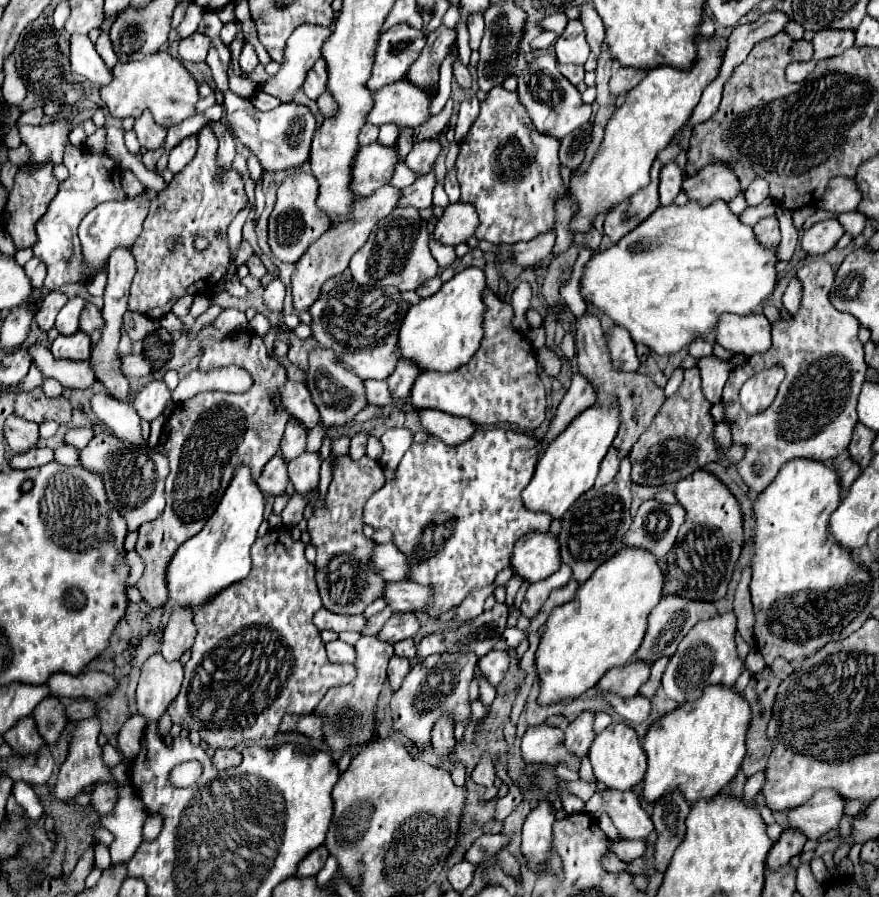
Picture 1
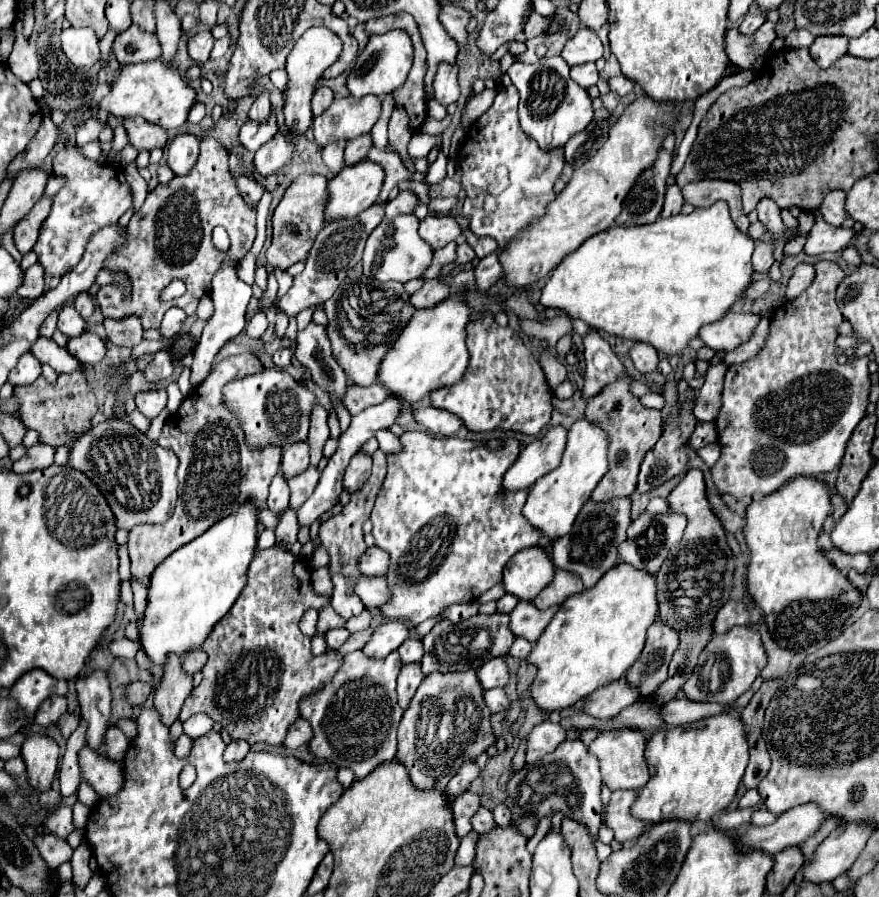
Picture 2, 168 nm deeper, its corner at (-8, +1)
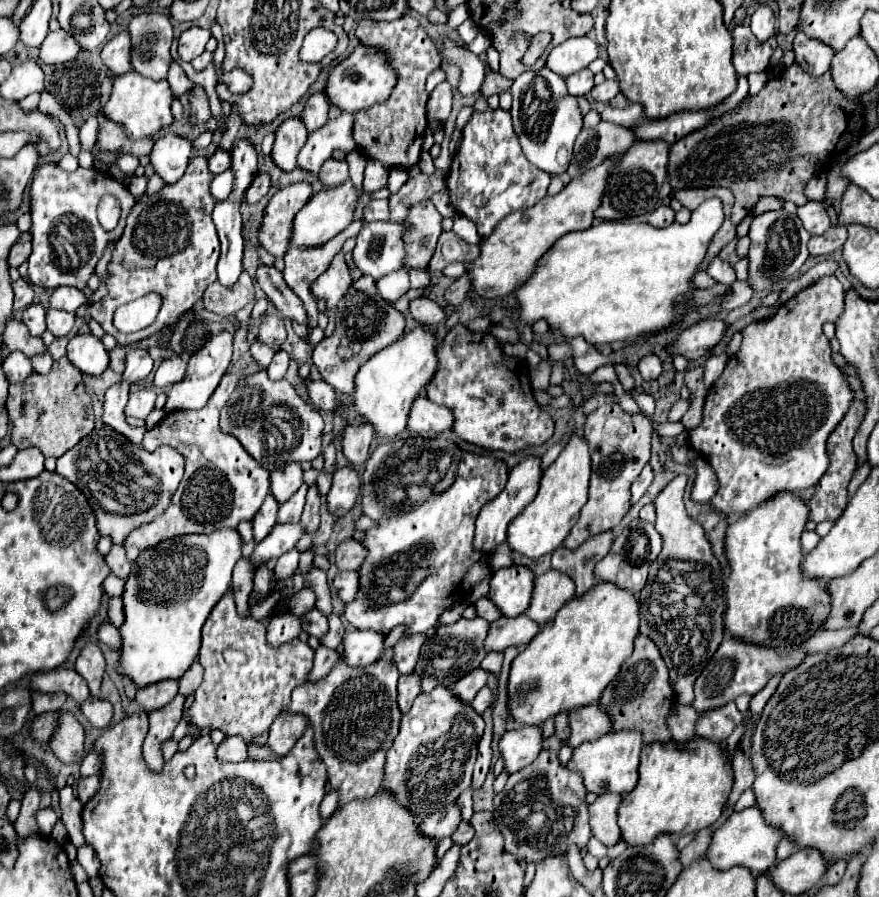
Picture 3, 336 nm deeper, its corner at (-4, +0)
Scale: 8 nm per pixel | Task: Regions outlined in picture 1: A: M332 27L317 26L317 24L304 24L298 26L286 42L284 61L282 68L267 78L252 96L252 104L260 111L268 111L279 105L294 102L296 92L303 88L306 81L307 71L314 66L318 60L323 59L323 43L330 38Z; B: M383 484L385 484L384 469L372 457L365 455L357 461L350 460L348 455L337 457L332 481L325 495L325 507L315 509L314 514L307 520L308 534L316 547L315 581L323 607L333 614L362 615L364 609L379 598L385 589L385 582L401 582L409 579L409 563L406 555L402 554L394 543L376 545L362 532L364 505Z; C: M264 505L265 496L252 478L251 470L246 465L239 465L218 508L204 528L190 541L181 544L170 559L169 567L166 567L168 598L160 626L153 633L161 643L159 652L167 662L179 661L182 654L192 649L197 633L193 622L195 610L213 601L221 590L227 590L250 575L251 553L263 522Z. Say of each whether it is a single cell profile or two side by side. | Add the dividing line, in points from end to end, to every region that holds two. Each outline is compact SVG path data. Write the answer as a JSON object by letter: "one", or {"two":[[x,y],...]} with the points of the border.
{"A":{"two":[[259,89],[273,95],[281,104]]},"B":{"two":[[375,544],[370,560],[374,570],[385,581]]},"C":{"two":[[193,612],[186,606],[177,607],[166,622],[161,642]]}}

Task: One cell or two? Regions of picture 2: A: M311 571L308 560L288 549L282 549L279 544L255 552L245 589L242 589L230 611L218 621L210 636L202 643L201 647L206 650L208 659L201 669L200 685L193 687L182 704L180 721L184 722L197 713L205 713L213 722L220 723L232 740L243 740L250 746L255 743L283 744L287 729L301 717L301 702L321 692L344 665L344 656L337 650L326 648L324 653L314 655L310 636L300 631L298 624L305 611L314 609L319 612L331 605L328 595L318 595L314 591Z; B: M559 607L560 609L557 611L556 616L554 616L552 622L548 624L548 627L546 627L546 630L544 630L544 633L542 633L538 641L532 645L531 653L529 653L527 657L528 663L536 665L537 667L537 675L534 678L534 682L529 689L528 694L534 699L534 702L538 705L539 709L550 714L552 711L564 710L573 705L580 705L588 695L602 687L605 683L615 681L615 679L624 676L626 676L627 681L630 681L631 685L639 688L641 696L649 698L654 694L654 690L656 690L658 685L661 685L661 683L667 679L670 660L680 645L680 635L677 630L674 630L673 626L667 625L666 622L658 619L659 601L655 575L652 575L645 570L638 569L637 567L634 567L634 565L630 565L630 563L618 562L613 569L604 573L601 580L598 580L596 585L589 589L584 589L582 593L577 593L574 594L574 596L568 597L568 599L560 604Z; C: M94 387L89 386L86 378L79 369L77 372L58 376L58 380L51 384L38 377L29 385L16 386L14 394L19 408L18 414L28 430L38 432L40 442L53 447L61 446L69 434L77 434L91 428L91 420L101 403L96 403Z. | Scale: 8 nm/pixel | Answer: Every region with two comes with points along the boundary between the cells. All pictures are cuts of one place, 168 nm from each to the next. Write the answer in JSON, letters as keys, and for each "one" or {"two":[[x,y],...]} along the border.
{"A":"one","B":{"two":[[657,618],[647,628],[644,645],[625,673],[626,675]]},"C":"one"}

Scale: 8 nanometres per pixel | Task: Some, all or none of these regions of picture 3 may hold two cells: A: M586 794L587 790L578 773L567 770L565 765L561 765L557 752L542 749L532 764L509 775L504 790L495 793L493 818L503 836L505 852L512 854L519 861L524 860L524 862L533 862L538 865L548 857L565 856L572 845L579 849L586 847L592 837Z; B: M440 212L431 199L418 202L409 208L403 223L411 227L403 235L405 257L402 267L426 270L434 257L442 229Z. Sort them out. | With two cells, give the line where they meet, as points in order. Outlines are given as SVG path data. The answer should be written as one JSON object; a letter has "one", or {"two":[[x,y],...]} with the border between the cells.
{"A":"one","B":"one"}

